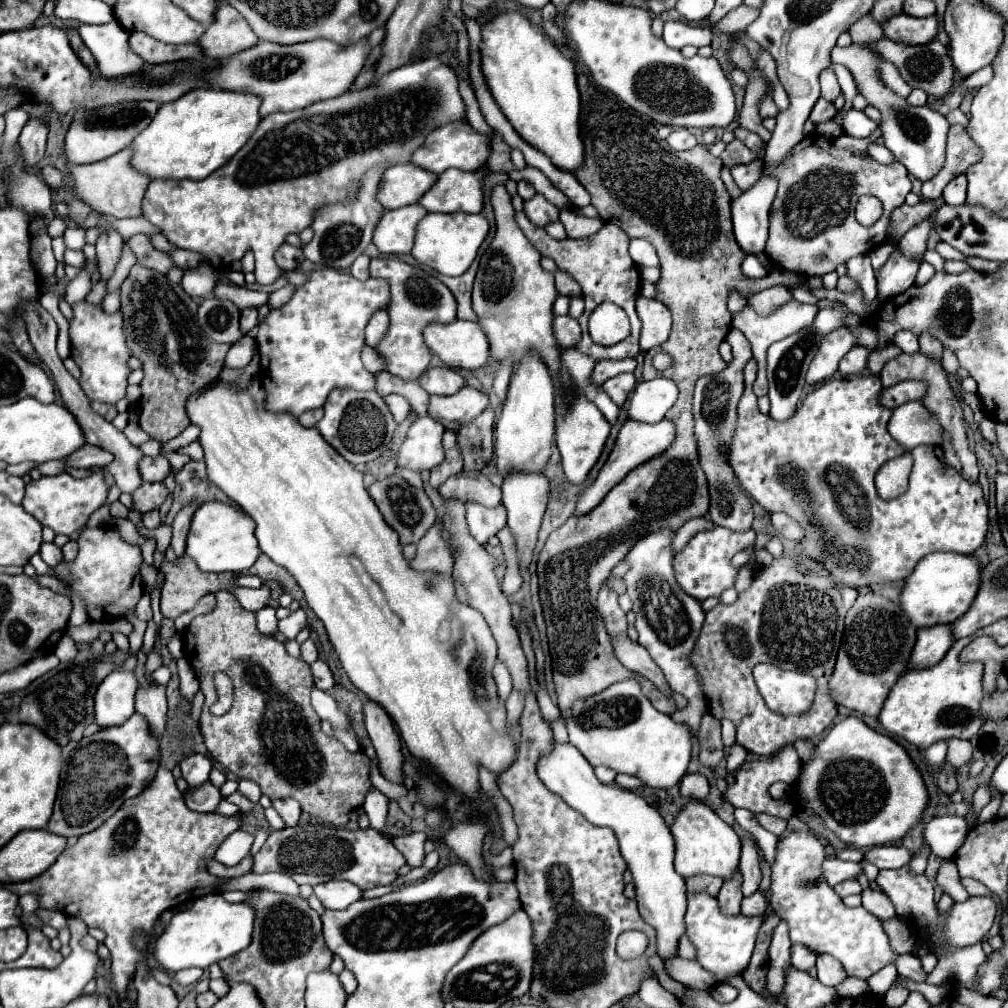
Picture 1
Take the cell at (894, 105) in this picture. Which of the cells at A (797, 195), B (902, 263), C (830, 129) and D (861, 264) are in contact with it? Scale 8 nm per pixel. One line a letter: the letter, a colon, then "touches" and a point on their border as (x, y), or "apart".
A: touches (903, 166)
B: apart
C: apart
D: apart

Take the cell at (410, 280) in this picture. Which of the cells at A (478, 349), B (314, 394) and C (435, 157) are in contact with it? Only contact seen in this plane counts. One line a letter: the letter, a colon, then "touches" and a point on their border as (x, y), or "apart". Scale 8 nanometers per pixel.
A: touches (431, 325)
B: touches (387, 287)
C: apart

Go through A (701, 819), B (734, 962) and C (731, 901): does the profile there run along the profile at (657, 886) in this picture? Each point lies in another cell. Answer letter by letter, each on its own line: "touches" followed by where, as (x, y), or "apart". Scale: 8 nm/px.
A: touches (673, 854)
B: touches (684, 913)
C: apart

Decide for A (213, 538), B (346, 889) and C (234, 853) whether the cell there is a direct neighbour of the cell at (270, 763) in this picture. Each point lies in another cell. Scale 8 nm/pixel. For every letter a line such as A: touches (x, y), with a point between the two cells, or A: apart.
A: touches (207, 571)
B: apart
C: apart

